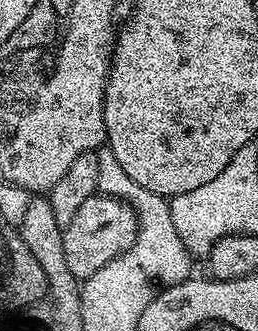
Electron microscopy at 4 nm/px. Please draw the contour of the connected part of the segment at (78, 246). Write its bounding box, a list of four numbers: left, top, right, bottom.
[63,194,137,282]

